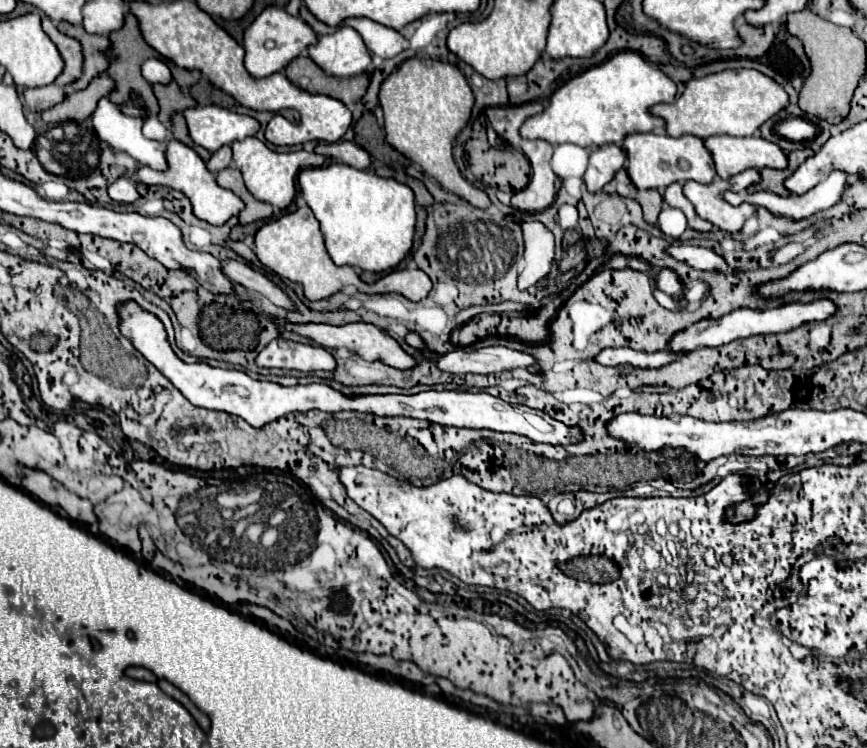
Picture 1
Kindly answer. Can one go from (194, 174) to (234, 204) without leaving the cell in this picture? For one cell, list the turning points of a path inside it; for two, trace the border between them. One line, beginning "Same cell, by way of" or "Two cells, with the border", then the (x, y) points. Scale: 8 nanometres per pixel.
Same cell, by way of (211, 197)

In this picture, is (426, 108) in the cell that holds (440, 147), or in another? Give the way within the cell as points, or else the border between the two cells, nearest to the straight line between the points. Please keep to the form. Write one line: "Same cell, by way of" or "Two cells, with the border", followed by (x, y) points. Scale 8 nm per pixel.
Same cell, by way of (430, 128)

